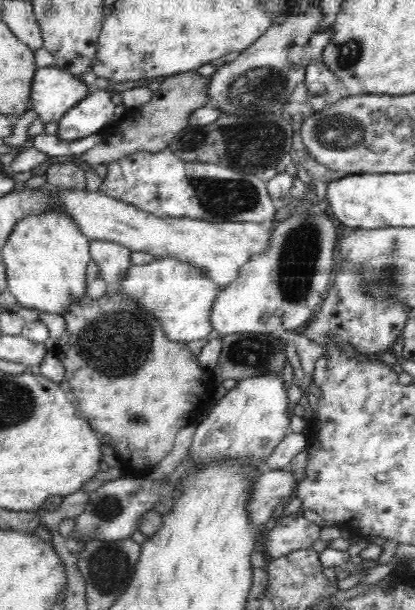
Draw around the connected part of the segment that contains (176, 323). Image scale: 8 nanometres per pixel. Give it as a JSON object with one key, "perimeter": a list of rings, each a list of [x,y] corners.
{"perimeter":[[[168,257],[157,258],[147,265],[130,267],[126,279],[114,290],[128,300],[138,301],[146,312],[157,317],[170,341],[182,343],[207,337],[213,330],[210,311],[220,293],[217,285],[206,276],[206,269]]]}

